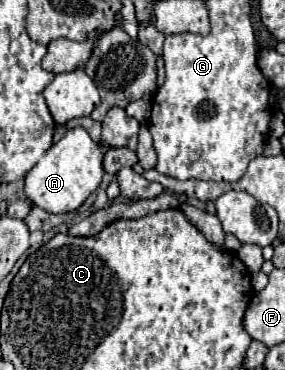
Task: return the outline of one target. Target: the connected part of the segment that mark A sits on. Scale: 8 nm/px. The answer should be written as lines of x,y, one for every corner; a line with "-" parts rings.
76,127
70,129
60,141
56,141
42,159
26,173
24,177
24,193
26,199
48,211
48,213
70,213
76,211
100,185
104,175
102,169
102,151
98,143
94,143
86,129

